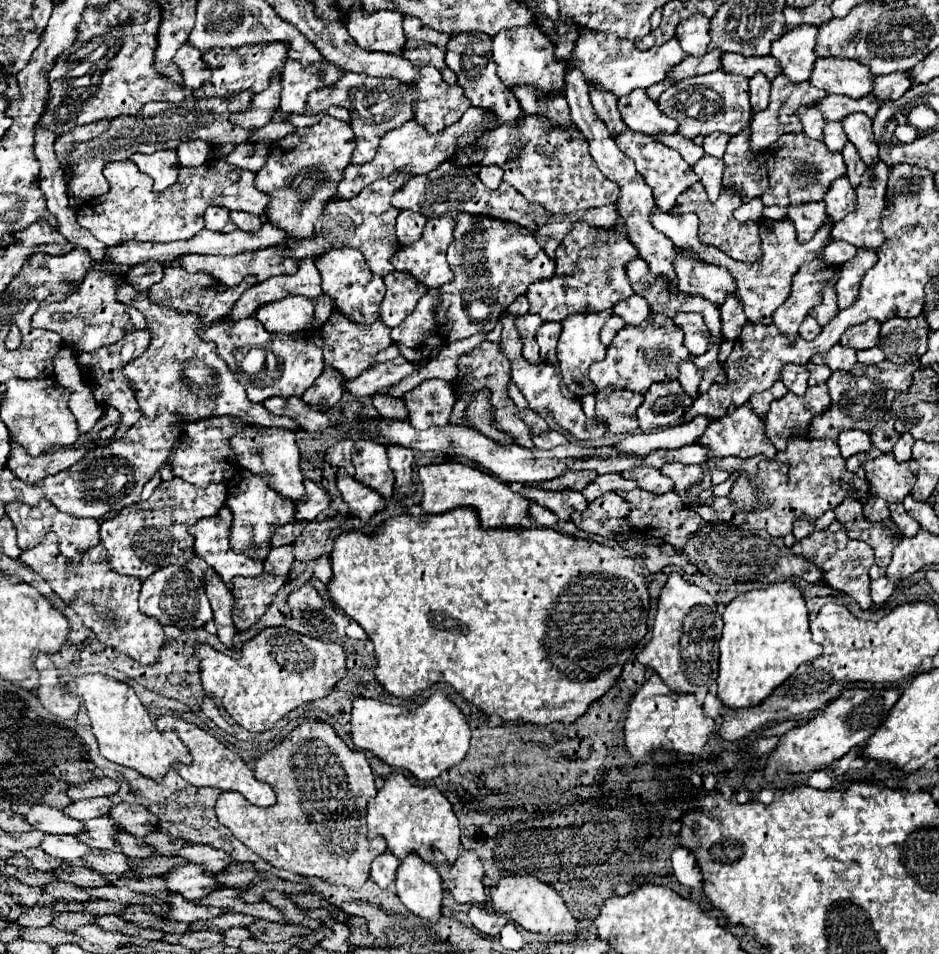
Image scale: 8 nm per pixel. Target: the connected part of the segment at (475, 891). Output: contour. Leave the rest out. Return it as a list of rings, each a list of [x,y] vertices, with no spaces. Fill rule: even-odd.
[[[465,850],[459,854],[455,864],[443,862],[437,864],[437,870],[443,878],[443,886],[451,890],[453,898],[457,902],[467,904],[483,904],[487,902],[485,886],[481,882],[483,878],[483,864],[475,850]]]

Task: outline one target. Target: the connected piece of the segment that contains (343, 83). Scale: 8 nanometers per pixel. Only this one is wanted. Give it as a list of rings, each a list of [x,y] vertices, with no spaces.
[[[345,72],[345,76],[341,76],[341,80],[337,80],[337,84],[329,86],[329,88],[321,88],[321,92],[313,92],[313,96],[309,96],[309,112],[305,112],[305,114],[319,114],[319,112],[327,110],[327,106],[331,106],[331,104],[343,106],[351,112],[349,124],[355,132],[355,142],[357,142],[351,164],[365,164],[375,156],[375,152],[379,148],[379,140],[387,130],[399,128],[401,124],[405,124],[407,120],[413,118],[413,108],[417,104],[417,96],[415,96],[413,84],[405,84],[405,82],[399,82],[393,78],[373,78],[373,76],[365,76],[365,74]]]

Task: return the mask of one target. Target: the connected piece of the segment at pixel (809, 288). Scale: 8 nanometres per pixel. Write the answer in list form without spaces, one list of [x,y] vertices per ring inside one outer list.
[[[817,260],[803,264],[803,268],[793,276],[793,288],[783,306],[773,312],[773,324],[779,332],[793,344],[799,336],[799,326],[807,312],[821,302],[821,284],[833,276],[831,264]]]

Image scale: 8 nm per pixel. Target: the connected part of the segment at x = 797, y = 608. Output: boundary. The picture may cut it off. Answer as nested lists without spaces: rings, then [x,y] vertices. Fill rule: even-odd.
[[[793,582],[771,584],[765,590],[749,590],[733,598],[723,612],[723,634],[719,640],[719,676],[717,696],[731,708],[759,704],[785,682],[799,664],[821,654],[821,644],[813,642],[809,630],[809,612],[803,592]]]

